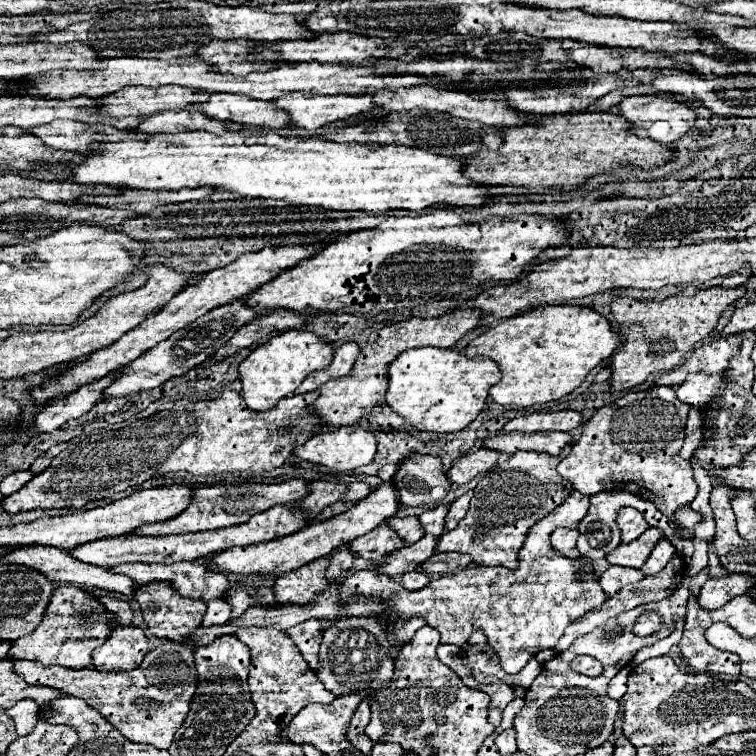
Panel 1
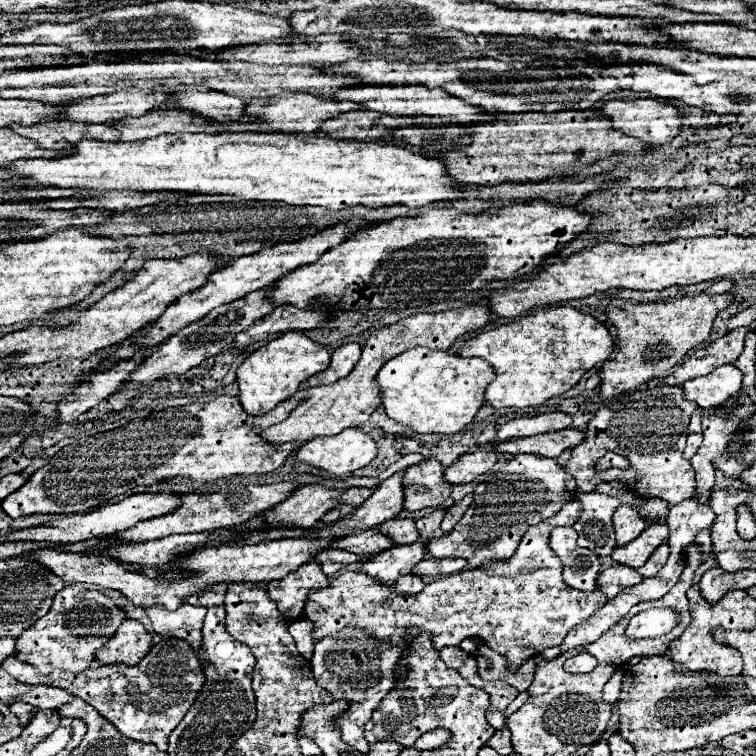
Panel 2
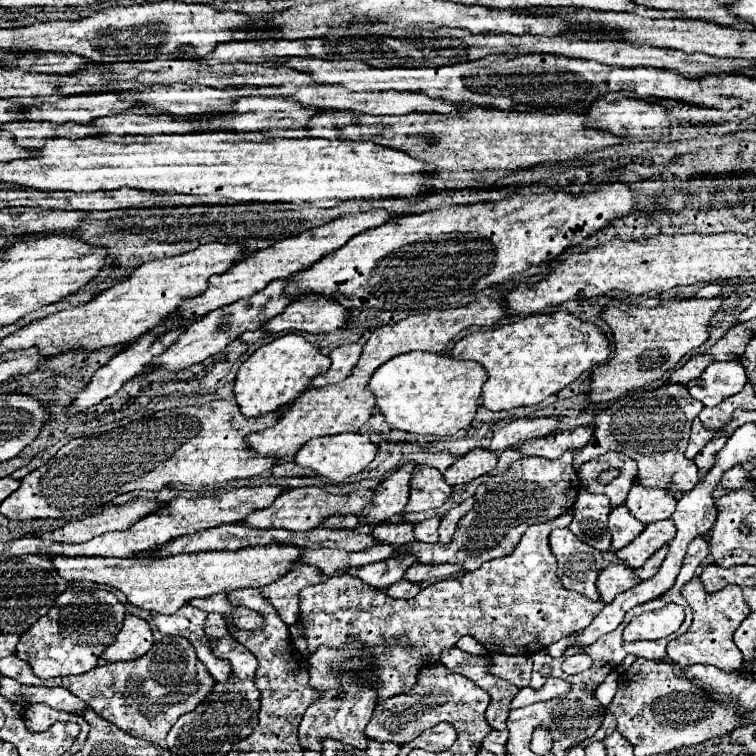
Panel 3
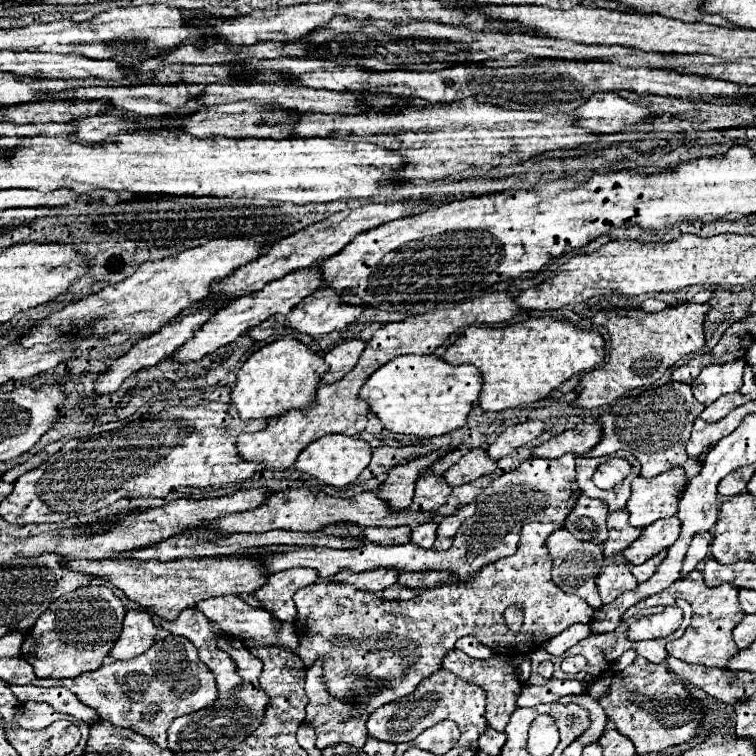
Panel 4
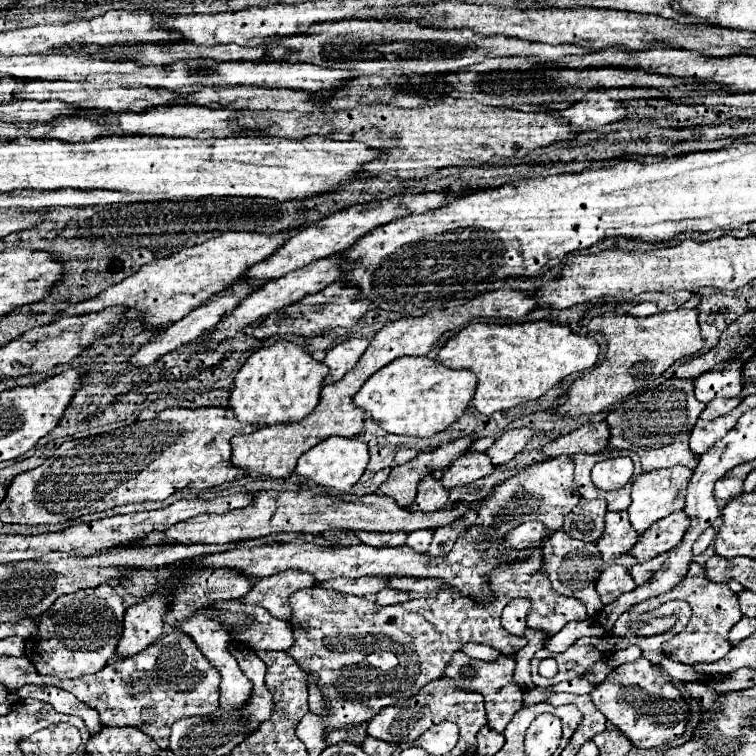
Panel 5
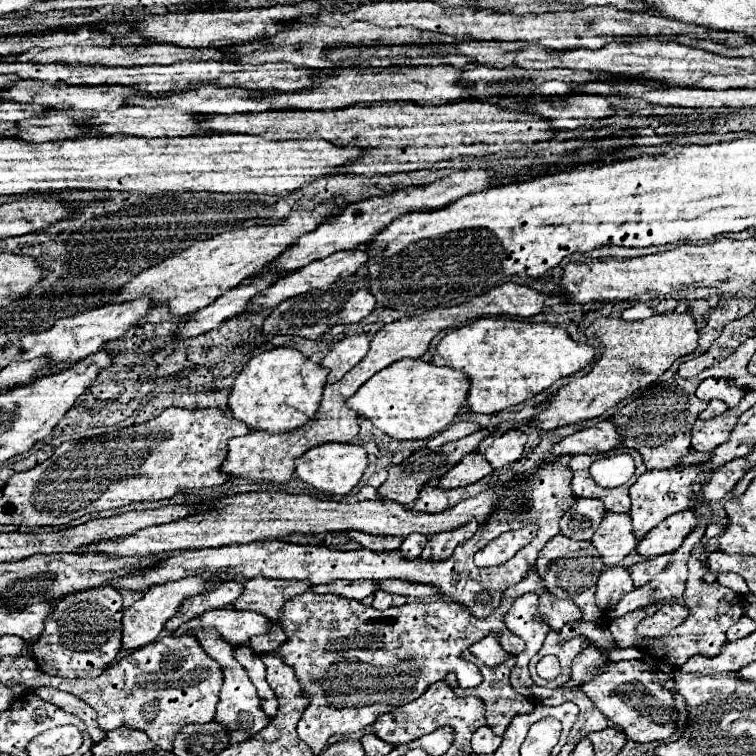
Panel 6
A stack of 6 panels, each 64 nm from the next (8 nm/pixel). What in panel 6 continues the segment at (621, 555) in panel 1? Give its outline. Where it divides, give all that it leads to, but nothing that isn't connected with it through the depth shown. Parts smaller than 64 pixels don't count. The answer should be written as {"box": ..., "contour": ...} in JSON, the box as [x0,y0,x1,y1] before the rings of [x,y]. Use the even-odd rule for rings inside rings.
{"box":[636,510,694,558],"contour":[[[690,510],[672,514],[666,520],[662,520],[656,528],[652,528],[652,532],[644,536],[644,540],[638,542],[636,552],[646,558],[670,554],[684,542],[692,526],[694,526],[694,514]]]}

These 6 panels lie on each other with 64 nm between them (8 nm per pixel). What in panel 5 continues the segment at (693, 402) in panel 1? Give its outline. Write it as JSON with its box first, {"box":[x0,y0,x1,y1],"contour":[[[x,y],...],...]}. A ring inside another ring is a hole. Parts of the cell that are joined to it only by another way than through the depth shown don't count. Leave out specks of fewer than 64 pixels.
{"box":[694,362,742,404],"contour":[[[730,362],[728,368],[722,370],[708,370],[696,378],[694,395],[697,400],[705,404],[714,400],[716,396],[738,396],[742,392],[742,364]]]}

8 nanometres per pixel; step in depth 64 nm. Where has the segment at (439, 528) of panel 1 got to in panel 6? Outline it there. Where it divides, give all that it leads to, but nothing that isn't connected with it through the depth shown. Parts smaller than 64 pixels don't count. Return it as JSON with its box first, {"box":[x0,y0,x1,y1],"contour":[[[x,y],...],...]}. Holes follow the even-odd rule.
{"box":[400,534,428,558],"contour":[[[412,534],[412,536],[408,536],[404,542],[402,542],[402,546],[400,546],[400,552],[406,556],[406,558],[418,558],[420,556],[420,552],[424,550],[424,544],[428,542],[428,538],[426,536],[420,536],[420,534]]]}

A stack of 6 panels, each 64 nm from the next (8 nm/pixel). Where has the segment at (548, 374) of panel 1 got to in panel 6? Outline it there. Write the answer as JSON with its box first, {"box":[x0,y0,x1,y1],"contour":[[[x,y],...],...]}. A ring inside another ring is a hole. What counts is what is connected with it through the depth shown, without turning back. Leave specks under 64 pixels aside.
{"box":[432,318,594,414],"contour":[[[478,318],[458,330],[448,332],[432,358],[438,366],[448,366],[468,374],[470,394],[468,406],[478,414],[496,414],[534,398],[550,388],[556,380],[572,376],[590,366],[594,348],[584,342],[574,342],[566,328],[542,322]]]}

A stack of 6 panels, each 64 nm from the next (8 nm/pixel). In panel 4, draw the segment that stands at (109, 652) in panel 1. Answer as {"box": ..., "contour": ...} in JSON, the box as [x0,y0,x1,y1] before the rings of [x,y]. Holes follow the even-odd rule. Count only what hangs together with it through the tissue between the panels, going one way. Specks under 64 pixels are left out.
{"box":[110,610,156,660],"contour":[[[128,610],[124,618],[124,628],[116,644],[112,646],[110,654],[114,660],[128,660],[144,650],[148,650],[154,644],[156,636],[156,624],[152,622],[150,612],[146,610]]]}

